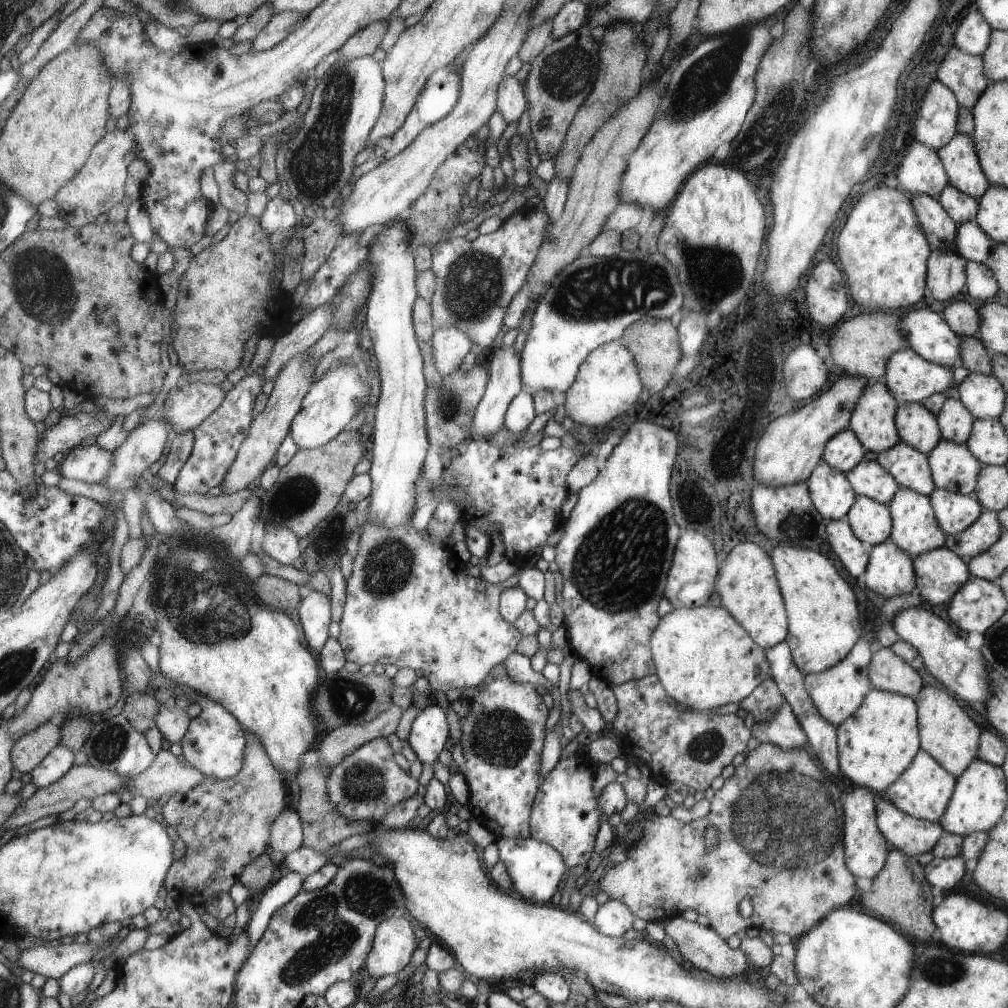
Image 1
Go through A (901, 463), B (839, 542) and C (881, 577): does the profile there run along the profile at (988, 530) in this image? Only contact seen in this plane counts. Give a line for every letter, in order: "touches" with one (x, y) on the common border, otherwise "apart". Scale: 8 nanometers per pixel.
A: apart
B: apart
C: apart

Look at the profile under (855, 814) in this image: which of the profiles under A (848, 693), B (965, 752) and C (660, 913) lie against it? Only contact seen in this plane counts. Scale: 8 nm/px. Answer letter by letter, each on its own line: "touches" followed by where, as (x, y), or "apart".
A: apart
B: apart
C: touches (843, 850)

